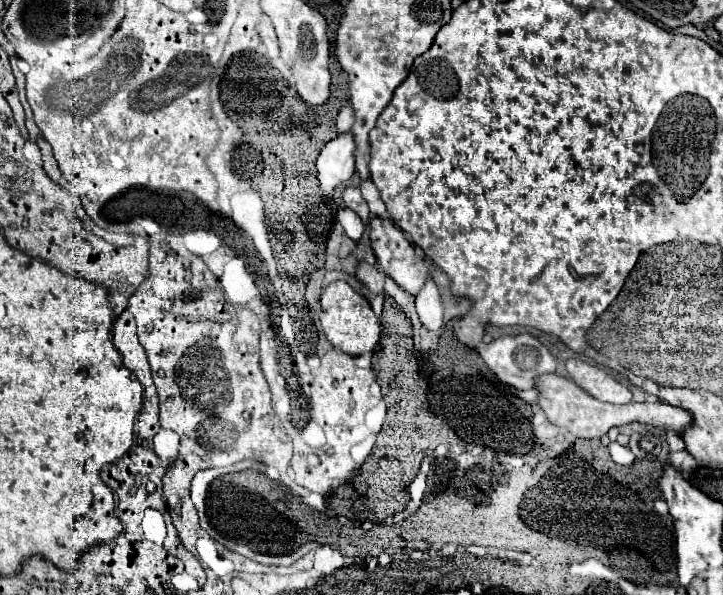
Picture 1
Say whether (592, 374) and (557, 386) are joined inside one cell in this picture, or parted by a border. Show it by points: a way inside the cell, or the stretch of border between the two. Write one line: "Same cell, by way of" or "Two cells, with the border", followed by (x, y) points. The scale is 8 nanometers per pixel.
Two cells, with the border (571, 380), (574, 381), (574, 384), (581, 387), (585, 393), (599, 401), (617, 405), (632, 402)

